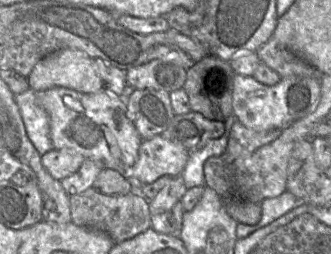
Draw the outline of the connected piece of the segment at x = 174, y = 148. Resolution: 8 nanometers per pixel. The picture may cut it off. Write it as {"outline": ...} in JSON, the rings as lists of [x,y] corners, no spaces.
{"outline":[[[155,135],[141,142],[137,161],[127,177],[141,185],[163,176],[179,177],[189,153],[182,145]]]}

